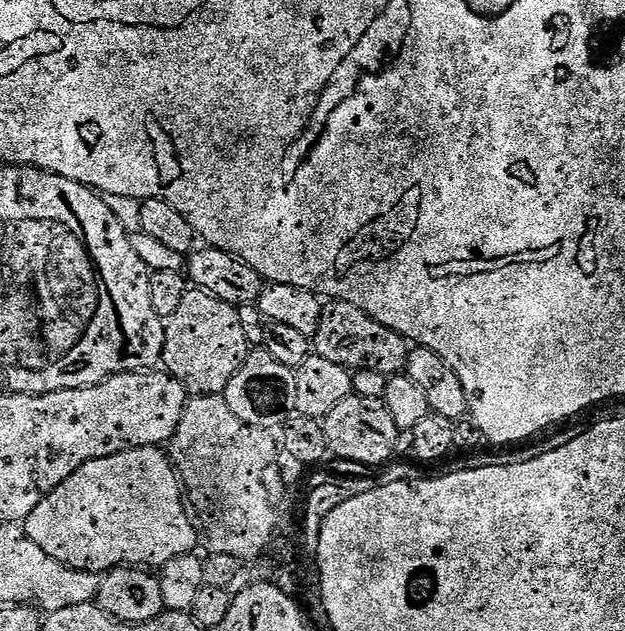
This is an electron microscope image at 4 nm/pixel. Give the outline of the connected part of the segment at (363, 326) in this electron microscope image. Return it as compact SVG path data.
M336 302L325 307L314 337L314 352L349 370L378 371L393 378L407 369L410 344L402 334L382 326L358 306Z

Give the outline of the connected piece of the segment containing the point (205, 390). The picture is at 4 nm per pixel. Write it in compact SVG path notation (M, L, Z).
M190 290L182 300L182 306L170 317L170 323L166 328L164 342L163 367L184 385L189 393L202 396L218 396L228 389L228 384L238 374L239 370L250 355L250 345L246 338L246 330L240 321L240 313L237 305L227 304L208 292Z

